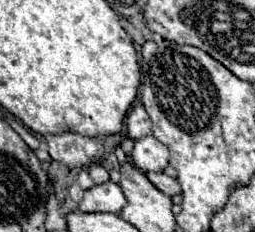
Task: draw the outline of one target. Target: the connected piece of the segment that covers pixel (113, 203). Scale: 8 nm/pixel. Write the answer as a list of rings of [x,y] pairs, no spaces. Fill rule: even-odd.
[[[108,181],[108,183],[96,185],[88,191],[84,191],[84,197],[80,201],[80,211],[84,211],[84,213],[98,213],[98,211],[120,213],[124,205],[126,205],[126,197],[124,197],[120,185]]]

